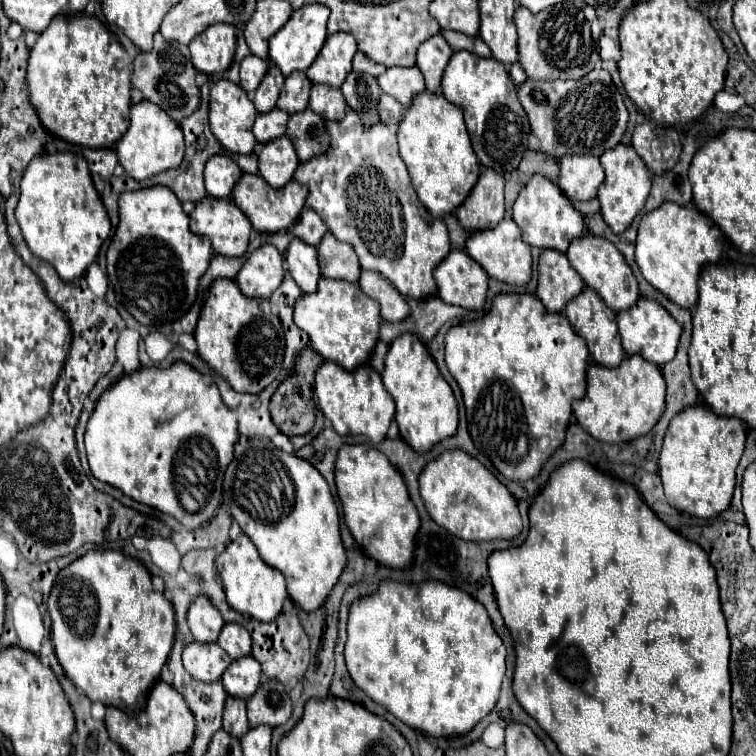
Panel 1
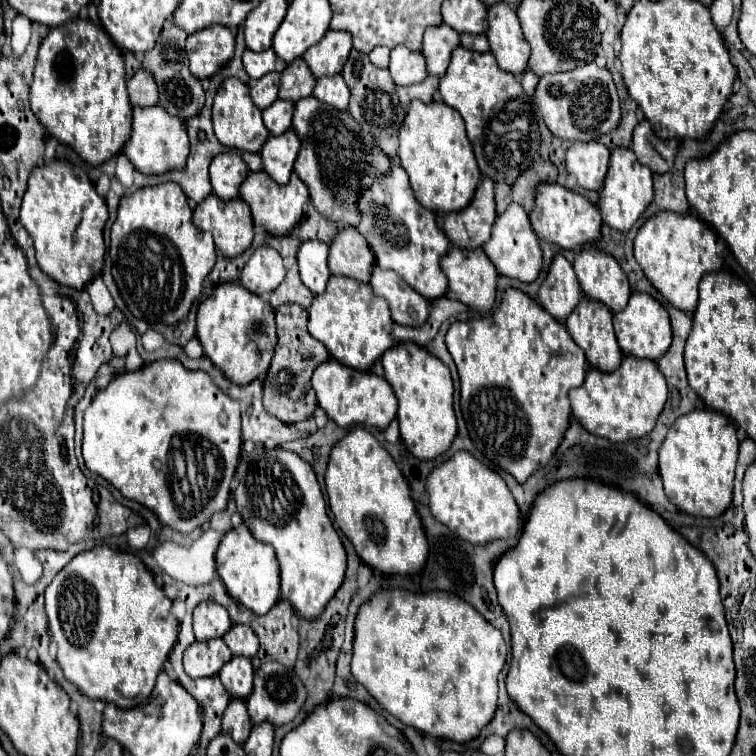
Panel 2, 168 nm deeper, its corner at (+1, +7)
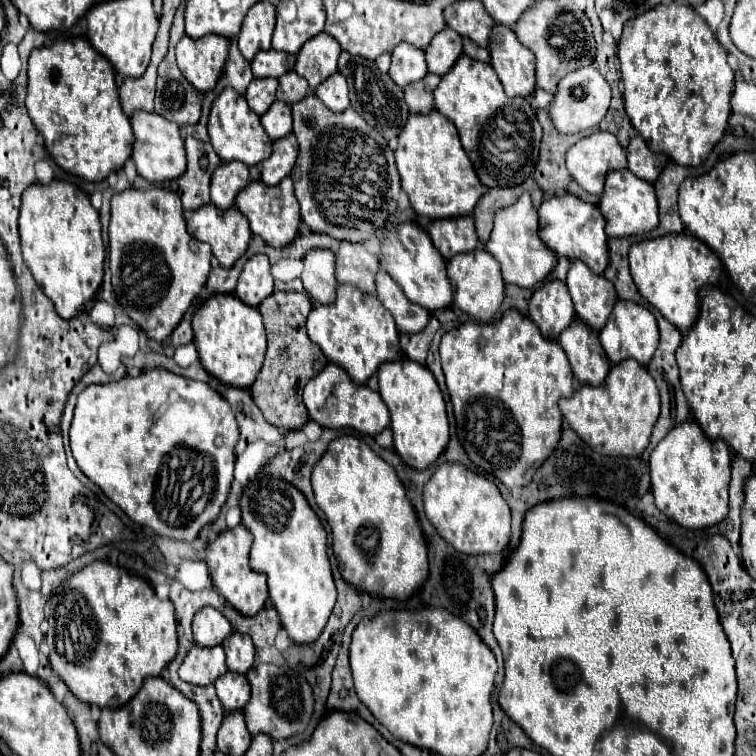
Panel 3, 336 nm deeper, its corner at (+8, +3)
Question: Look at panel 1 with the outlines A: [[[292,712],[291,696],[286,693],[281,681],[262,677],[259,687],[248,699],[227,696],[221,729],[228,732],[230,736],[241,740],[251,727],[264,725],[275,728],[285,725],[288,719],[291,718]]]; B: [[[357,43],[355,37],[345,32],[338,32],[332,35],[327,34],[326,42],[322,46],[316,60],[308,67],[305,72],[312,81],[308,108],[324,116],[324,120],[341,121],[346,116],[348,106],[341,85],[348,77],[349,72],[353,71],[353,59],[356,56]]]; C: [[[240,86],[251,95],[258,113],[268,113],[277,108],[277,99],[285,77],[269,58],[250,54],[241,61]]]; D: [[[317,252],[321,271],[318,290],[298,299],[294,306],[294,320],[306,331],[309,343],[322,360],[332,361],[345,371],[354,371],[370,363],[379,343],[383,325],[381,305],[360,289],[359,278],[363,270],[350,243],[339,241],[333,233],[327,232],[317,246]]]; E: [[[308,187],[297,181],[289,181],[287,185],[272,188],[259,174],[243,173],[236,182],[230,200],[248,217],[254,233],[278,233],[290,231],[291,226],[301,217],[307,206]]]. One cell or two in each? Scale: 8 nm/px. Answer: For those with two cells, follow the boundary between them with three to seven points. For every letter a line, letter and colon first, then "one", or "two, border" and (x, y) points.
A: two, border (245, 699), (246, 718), (250, 727)
B: two, border (313, 84), (325, 83), (340, 88)
C: two, border (270, 61), (269, 69), (251, 95)
D: two, border (321, 277), (348, 280), (358, 284)
E: one

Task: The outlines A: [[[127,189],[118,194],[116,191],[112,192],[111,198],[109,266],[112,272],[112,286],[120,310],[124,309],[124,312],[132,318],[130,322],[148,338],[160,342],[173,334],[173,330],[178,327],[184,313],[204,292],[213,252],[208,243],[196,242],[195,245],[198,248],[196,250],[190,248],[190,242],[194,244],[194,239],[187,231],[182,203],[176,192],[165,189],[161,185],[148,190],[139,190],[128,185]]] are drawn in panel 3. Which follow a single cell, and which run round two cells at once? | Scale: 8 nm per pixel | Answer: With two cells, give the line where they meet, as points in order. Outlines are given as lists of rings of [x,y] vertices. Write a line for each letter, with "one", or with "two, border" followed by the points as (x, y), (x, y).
A: one

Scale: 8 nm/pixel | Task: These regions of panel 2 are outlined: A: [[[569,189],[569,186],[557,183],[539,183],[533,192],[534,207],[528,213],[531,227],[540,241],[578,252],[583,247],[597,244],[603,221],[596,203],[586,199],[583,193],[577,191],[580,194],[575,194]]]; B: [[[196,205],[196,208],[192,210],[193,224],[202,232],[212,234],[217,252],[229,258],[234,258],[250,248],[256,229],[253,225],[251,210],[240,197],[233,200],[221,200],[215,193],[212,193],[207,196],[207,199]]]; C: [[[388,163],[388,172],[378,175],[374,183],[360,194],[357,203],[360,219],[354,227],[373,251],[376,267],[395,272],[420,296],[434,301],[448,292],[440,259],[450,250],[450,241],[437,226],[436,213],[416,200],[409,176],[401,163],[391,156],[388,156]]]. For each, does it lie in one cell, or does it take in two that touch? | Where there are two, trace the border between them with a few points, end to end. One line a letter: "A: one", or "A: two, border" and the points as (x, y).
A: one
B: one
C: one

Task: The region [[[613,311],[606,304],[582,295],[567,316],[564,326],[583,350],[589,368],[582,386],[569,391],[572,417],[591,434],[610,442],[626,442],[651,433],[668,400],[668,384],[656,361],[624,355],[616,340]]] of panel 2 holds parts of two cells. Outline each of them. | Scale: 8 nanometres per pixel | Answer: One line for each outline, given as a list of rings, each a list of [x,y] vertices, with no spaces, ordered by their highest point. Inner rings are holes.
[[[582,295],[581,301],[567,316],[564,326],[569,331],[571,339],[583,350],[589,367],[600,368],[603,372],[613,372],[619,368],[623,352],[617,343],[615,329],[612,323],[613,311],[606,304]]]
[[[623,355],[619,368],[603,372],[589,367],[582,386],[569,391],[572,417],[591,434],[610,442],[626,442],[644,438],[651,433],[668,400],[668,384],[656,361]]]

